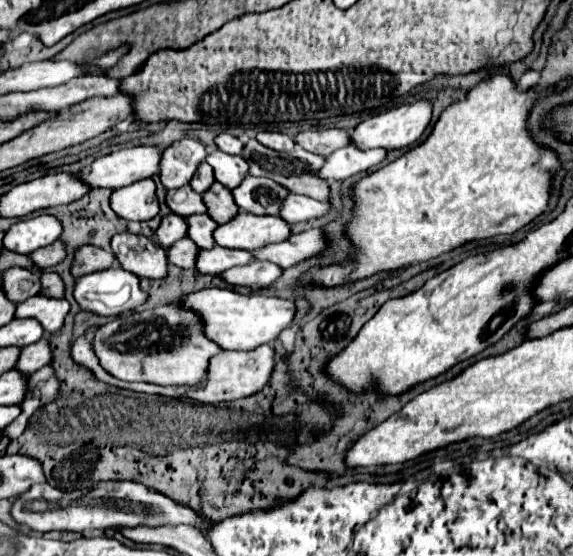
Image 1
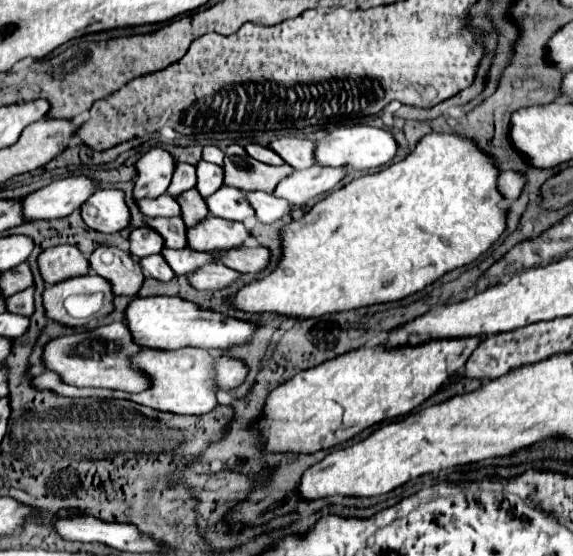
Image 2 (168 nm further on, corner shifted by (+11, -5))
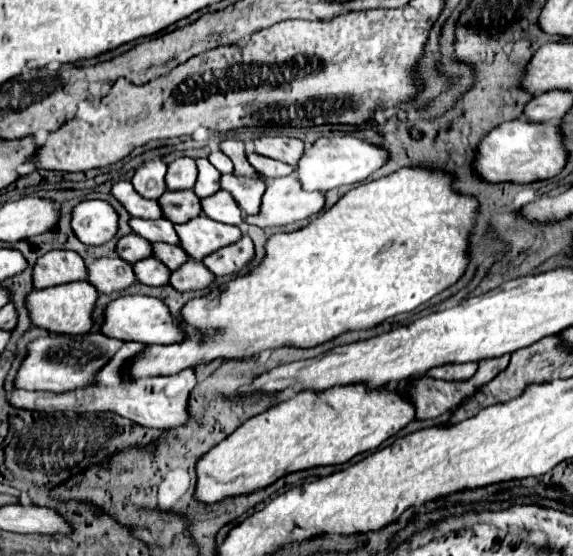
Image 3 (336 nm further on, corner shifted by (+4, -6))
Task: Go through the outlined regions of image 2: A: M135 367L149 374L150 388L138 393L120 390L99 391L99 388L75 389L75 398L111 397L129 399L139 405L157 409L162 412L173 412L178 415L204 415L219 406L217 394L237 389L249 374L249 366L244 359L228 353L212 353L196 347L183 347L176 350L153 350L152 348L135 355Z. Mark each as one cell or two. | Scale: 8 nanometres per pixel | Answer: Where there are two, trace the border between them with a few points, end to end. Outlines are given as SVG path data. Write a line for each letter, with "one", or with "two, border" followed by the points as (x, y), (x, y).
A: one

